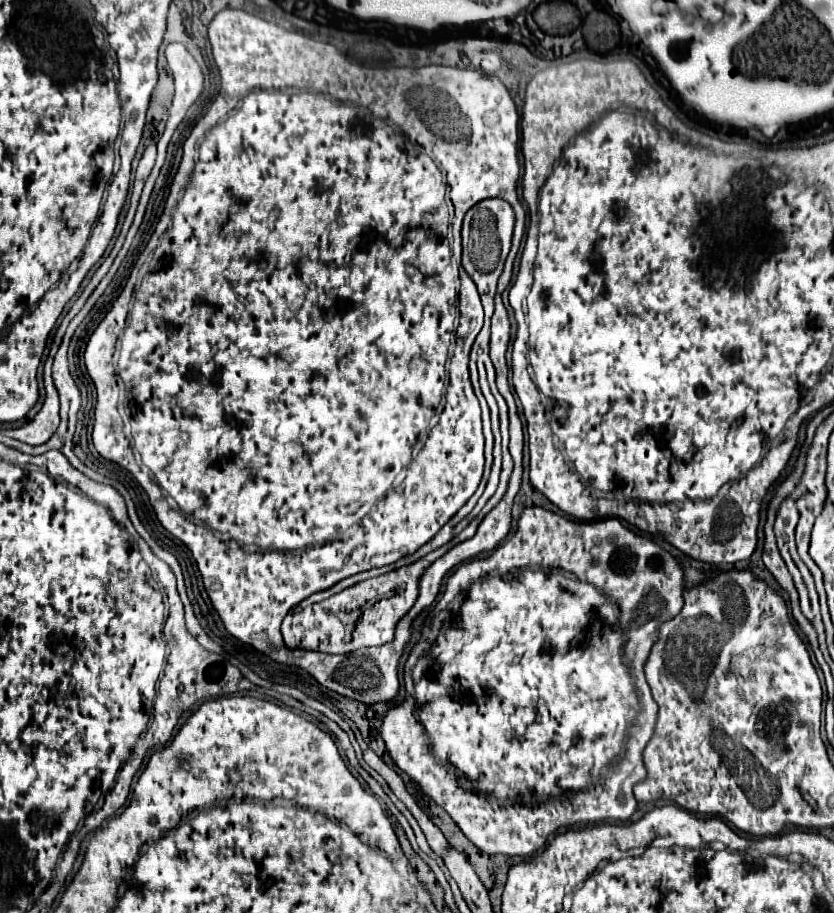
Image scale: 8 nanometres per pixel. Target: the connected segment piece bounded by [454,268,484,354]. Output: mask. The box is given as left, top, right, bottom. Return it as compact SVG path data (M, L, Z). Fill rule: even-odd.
M460 268L460 302L458 302L458 310L460 310L460 324L456 328L456 348L454 354L458 352L460 346L466 346L466 352L470 354L472 342L476 338L476 334L482 328L482 306L478 300L478 290L476 284L470 280L470 276Z

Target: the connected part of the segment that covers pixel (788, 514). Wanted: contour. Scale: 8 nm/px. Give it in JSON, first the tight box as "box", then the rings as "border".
{"box":[774,498,798,536],"border":[[[786,498],[782,502],[782,508],[778,510],[778,516],[776,516],[776,524],[774,524],[774,530],[776,530],[776,536],[778,534],[786,534],[784,530],[794,530],[798,524],[798,508],[796,508],[796,500],[794,498]]]}

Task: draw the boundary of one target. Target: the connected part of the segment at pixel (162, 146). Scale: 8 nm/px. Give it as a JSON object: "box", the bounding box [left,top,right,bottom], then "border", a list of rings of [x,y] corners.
{"box":[154,44,204,174],"border":[[[168,44],[166,46],[166,58],[168,58],[168,66],[174,74],[176,92],[174,92],[174,100],[170,106],[166,130],[164,130],[162,138],[158,140],[158,158],[156,158],[154,174],[160,172],[160,168],[164,164],[164,156],[166,156],[166,146],[168,146],[174,130],[182,122],[186,110],[200,96],[202,84],[204,84],[204,76],[202,76],[198,62],[192,58],[192,54],[182,44]]]}

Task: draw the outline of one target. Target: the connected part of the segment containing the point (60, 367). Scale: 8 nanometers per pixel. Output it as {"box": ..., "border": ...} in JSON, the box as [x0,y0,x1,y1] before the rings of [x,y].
{"box":[52,342,80,398],"border":[[[64,342],[56,356],[54,356],[54,366],[52,366],[52,378],[54,378],[54,384],[56,384],[56,390],[60,394],[60,398],[80,398],[80,390],[78,386],[74,384],[74,378],[70,376],[68,372],[68,360],[66,360],[66,350],[68,350],[68,344]]]}

